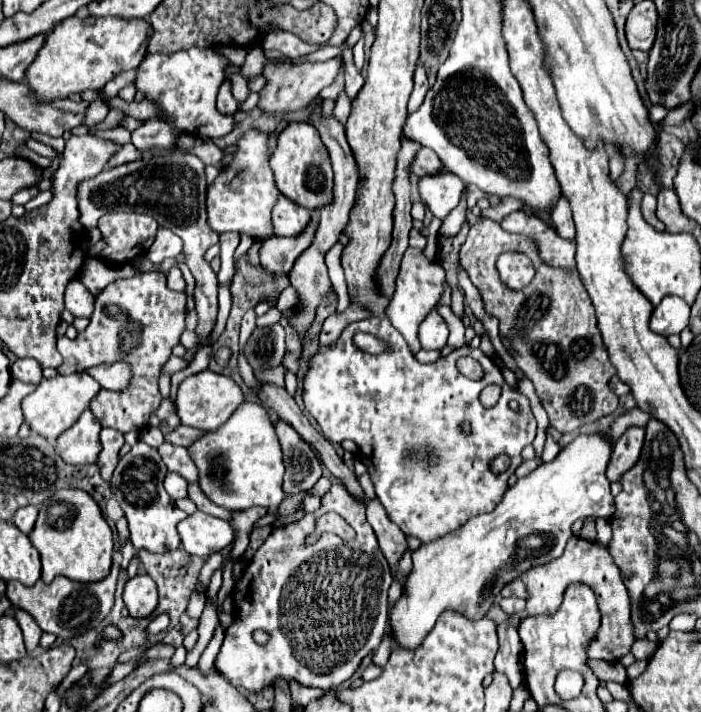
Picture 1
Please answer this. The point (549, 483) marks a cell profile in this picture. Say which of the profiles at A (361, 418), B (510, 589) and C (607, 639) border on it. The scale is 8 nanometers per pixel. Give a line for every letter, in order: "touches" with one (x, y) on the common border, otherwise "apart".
A: touches (468, 519)
B: touches (507, 582)
C: touches (548, 561)

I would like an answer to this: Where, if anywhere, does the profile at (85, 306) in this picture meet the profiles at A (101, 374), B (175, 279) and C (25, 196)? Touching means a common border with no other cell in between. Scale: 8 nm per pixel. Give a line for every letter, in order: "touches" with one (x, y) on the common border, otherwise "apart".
A: apart
B: apart
C: apart

